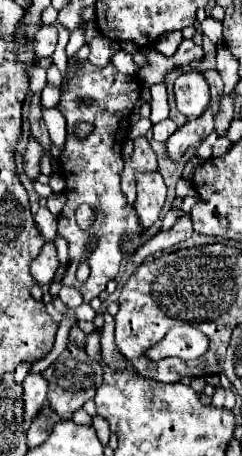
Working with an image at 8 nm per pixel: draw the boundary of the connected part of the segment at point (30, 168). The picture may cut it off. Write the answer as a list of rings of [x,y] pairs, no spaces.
[[[30,137],[30,139],[28,139],[28,147],[26,147],[26,151],[22,153],[24,173],[28,175],[30,181],[34,181],[34,179],[38,177],[38,173],[40,173],[40,159],[42,159],[42,155],[44,155],[42,145],[40,145],[34,137]]]

